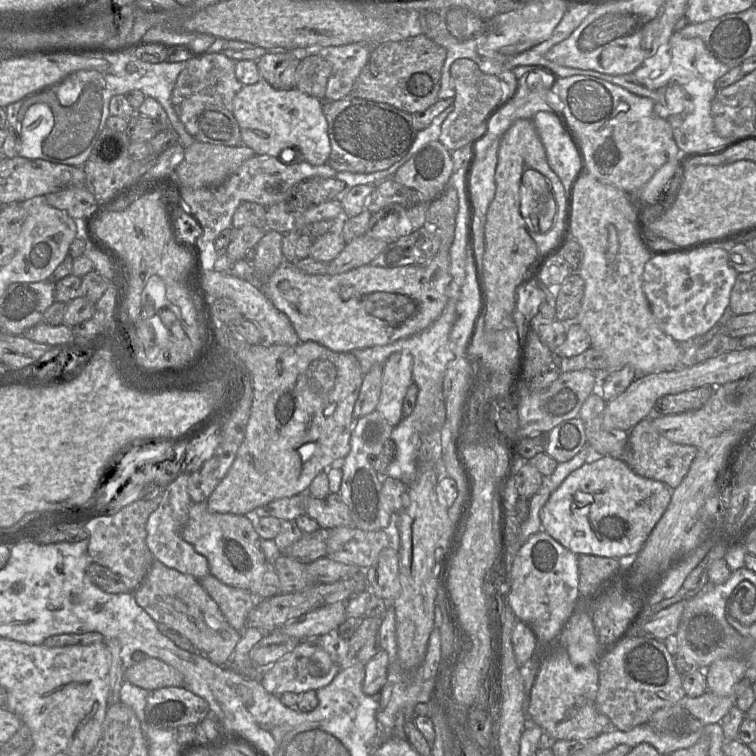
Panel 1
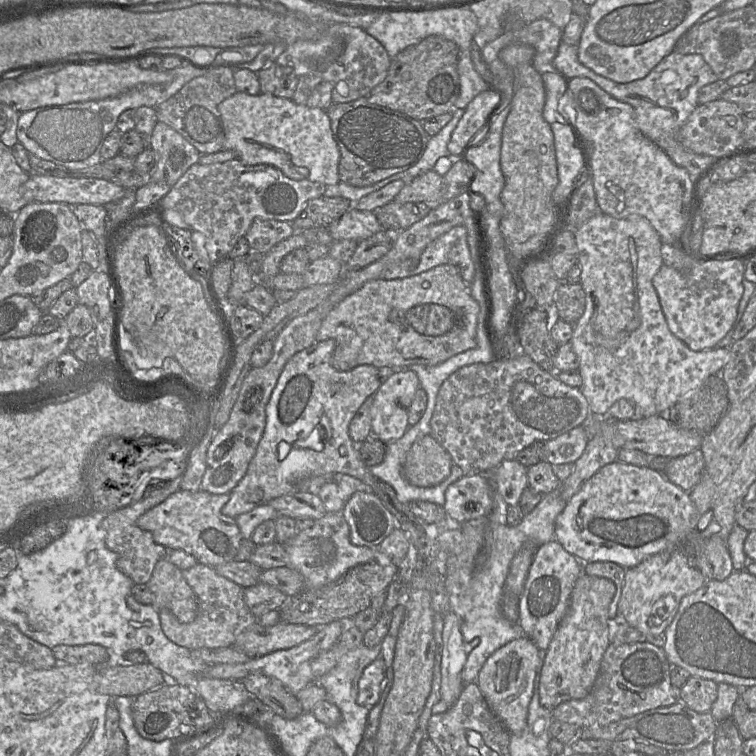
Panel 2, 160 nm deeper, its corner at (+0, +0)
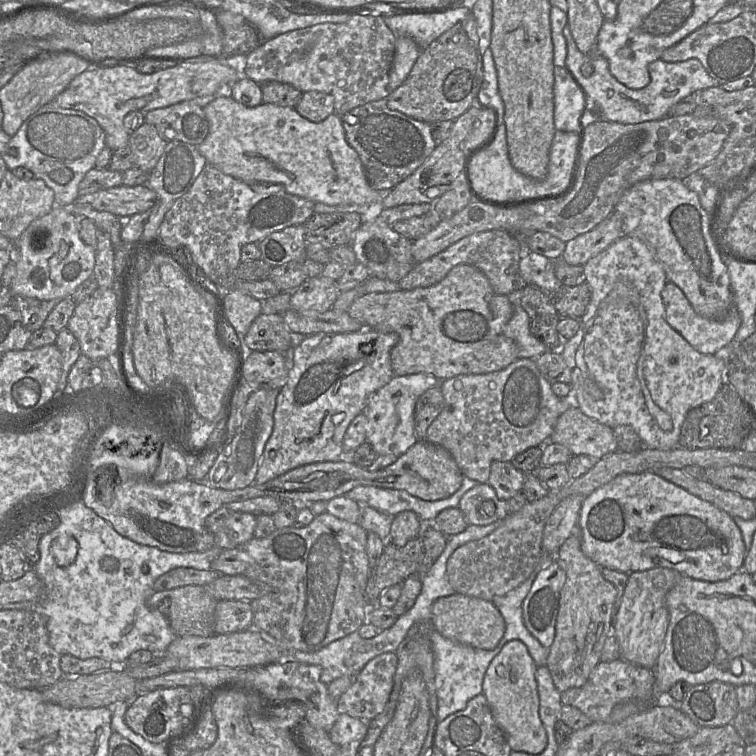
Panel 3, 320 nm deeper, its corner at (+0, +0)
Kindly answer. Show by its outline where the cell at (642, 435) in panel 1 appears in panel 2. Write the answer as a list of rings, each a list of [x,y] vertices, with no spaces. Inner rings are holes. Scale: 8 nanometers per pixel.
[[[701,450],[688,455],[670,458],[663,475],[682,490],[689,492],[701,479],[704,457]]]

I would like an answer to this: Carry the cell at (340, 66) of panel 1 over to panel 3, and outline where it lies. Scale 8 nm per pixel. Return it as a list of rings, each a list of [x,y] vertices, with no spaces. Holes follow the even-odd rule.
[[[354,15],[350,16],[349,20],[344,23],[322,23],[316,24],[307,28],[290,31],[280,34],[269,40],[262,40],[262,42],[251,50],[241,61],[241,75],[245,76],[258,84],[263,84],[268,81],[277,81],[281,83],[290,84],[300,90],[302,93],[309,91],[319,91],[331,94],[334,97],[335,114],[342,116],[346,112],[364,105],[368,102],[386,98],[390,94],[389,76],[392,61],[395,52],[395,44],[397,37],[392,30],[386,25],[384,17],[379,15]]]

